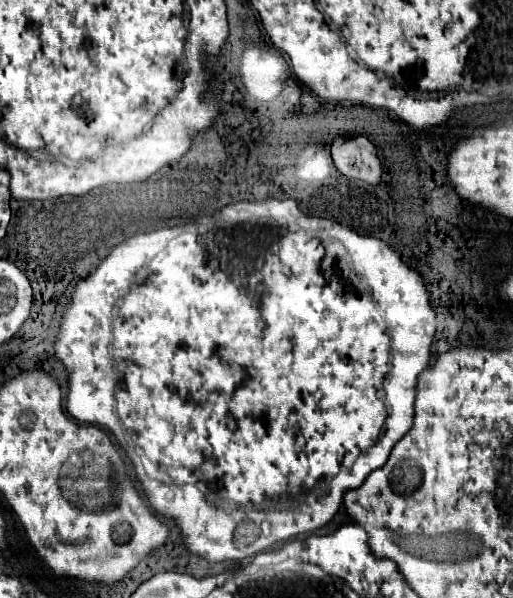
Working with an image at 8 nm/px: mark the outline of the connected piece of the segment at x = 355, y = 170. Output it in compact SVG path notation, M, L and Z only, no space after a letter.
M337 136L331 146L331 156L337 170L355 180L363 180L371 186L377 186L383 174L383 164L377 156L375 146L365 138L343 138Z

